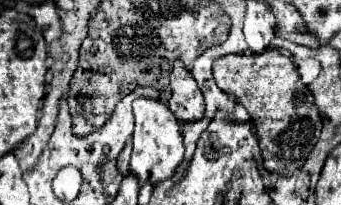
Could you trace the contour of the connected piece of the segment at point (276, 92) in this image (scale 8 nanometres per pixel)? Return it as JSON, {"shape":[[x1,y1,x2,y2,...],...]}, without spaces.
{"shape":[[278,49,264,51,262,55,226,55,214,61,212,73,216,85,224,93,234,95,250,113,262,149,264,169,282,177,300,169,320,137,322,117,314,105,314,95,300,81,292,59]]}

